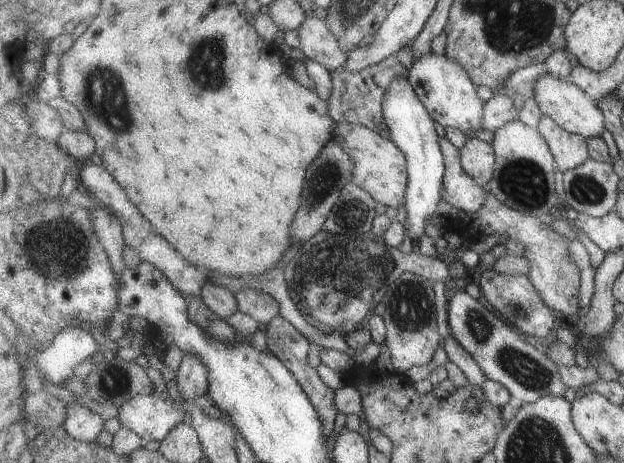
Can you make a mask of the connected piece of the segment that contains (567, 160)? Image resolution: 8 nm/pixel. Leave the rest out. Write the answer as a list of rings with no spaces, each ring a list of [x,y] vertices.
[[[543,115],[538,128],[550,142],[558,167],[564,173],[585,165],[592,158],[590,140],[581,134],[567,131],[554,117]]]

